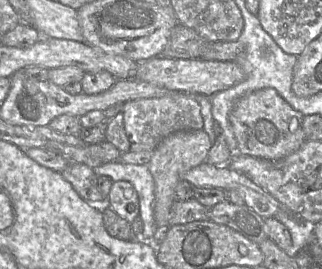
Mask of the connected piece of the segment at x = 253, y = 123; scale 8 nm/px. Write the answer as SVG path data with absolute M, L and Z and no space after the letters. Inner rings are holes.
M274 88L255 90L242 96L235 102L229 115L237 140L237 153L272 161L287 157L306 141L304 117Z

